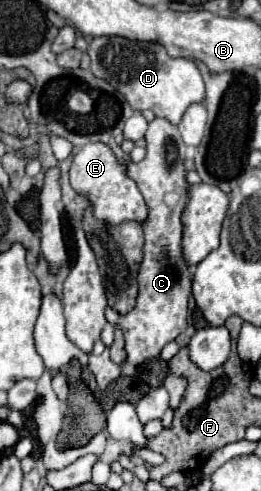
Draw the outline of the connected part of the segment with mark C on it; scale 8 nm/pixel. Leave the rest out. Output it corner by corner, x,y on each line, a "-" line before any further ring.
154,118
146,132
146,158
138,164
128,164
130,178
136,180
146,204
150,206
148,222
142,224
146,244
144,244
144,260
138,274
138,298
136,306
118,318
108,318
110,324
120,326
126,342
126,364
124,372
130,374
138,364
146,360
158,358
160,350
174,340
186,328
188,318
188,296
192,288
190,268
182,260
182,224
180,212
186,206
186,144
182,144
182,136
178,126
168,120

